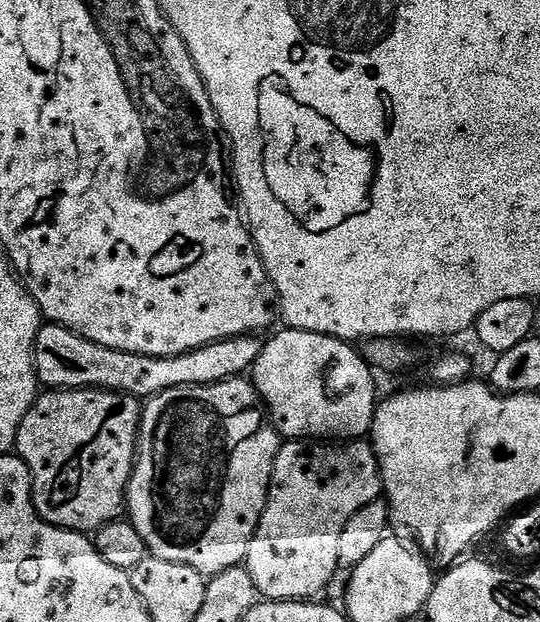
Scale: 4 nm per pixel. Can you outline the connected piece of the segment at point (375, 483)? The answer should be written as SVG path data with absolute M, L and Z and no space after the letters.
M364 439L352 442L285 442L277 452L273 463L273 477L269 480L269 497L259 526L251 538L251 546L243 565L251 574L258 593L266 601L308 601L321 592L339 572L339 537L343 526L351 522L355 510L363 510L382 495L381 473L373 457L372 443Z

